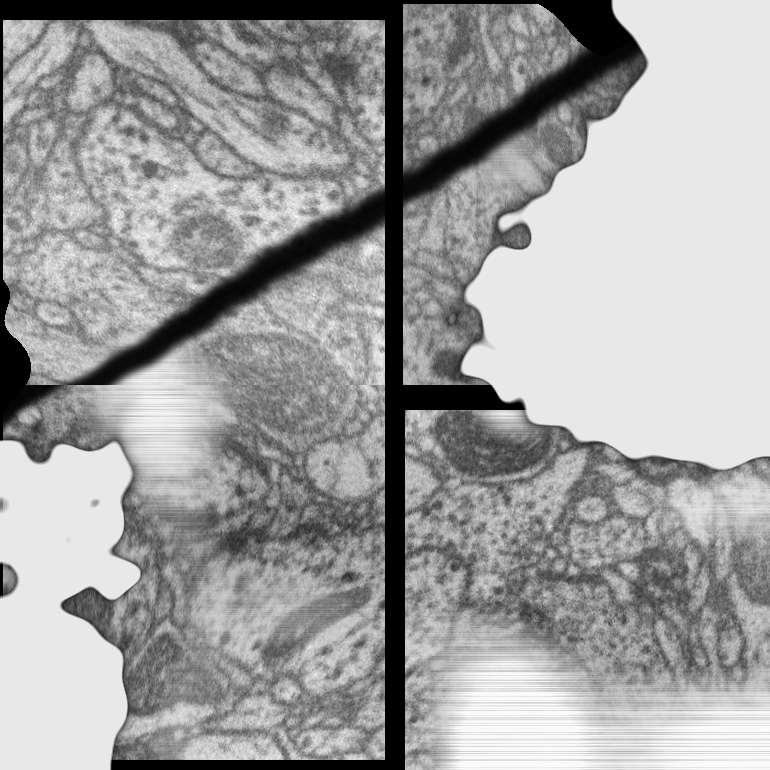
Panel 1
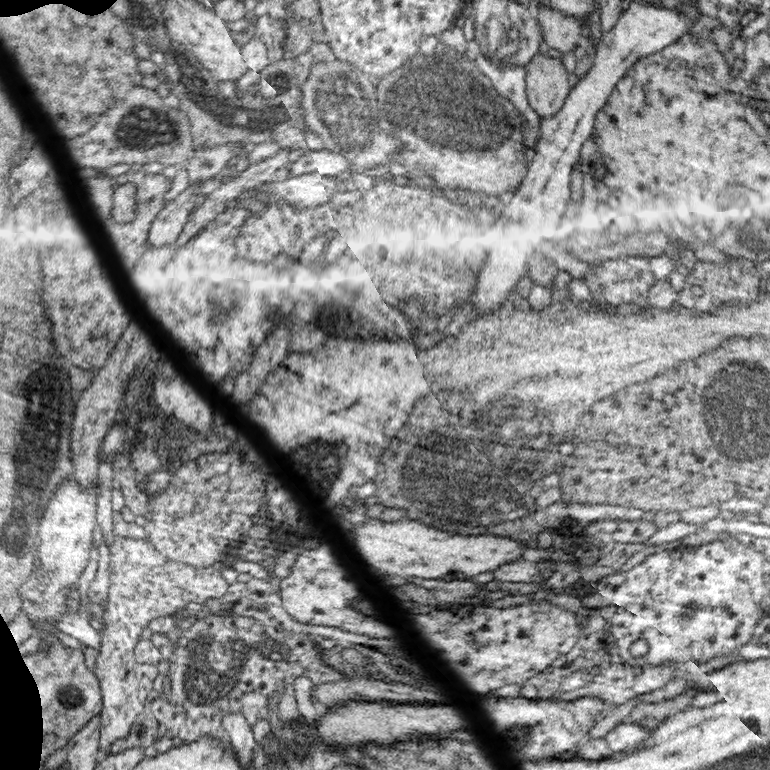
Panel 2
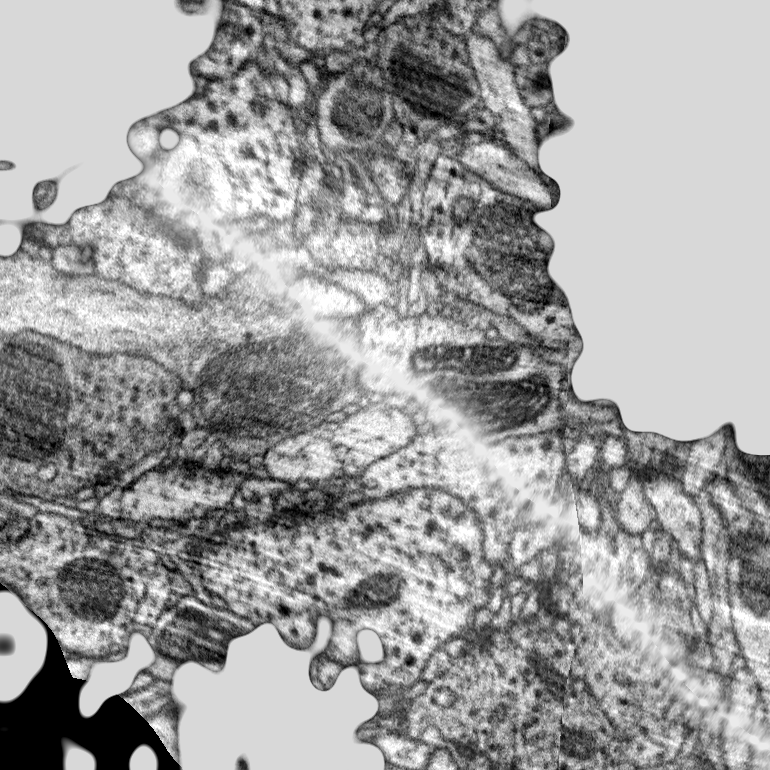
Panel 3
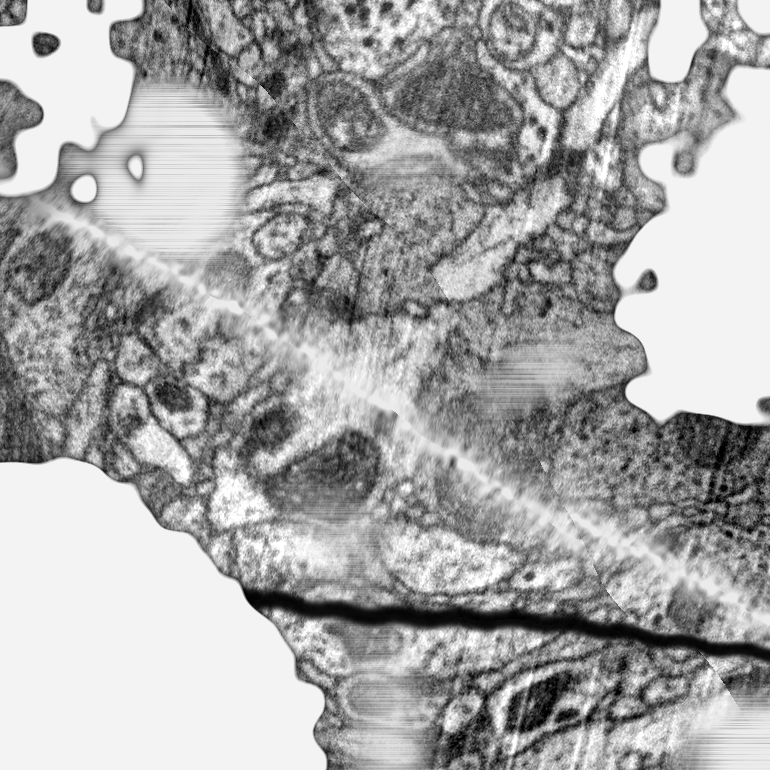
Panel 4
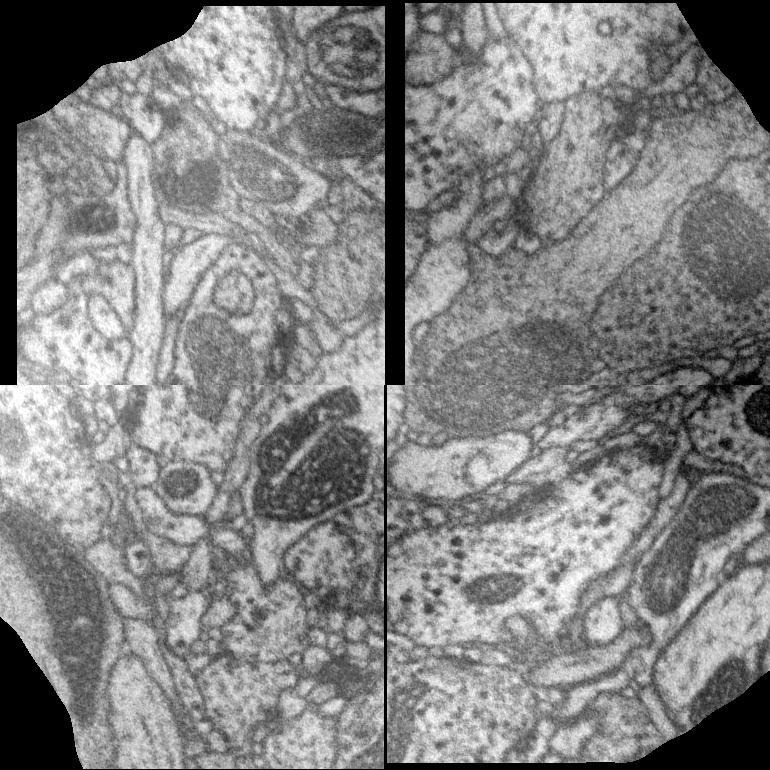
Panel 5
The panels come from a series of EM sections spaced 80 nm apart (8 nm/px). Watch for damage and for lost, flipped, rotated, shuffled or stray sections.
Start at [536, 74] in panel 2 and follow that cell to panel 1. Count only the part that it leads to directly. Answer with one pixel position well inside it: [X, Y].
[216, 157]

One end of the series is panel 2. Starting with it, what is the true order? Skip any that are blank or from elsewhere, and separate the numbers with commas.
2, 4, 5, 3, 1

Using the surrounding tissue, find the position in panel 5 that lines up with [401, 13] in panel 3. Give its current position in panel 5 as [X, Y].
[187, 105]

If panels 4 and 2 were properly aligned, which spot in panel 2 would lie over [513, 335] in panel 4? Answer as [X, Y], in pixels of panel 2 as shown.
[524, 358]

